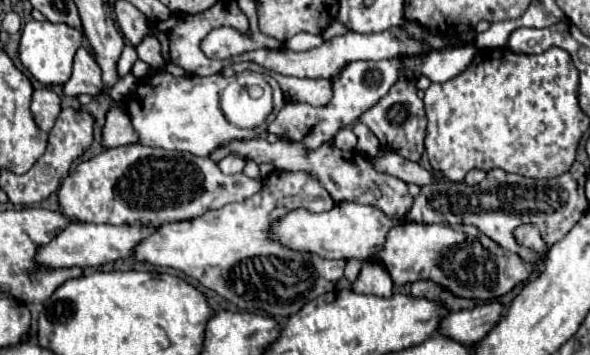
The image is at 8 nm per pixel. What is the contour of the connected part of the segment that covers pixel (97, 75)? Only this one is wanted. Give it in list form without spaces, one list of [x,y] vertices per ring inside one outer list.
[[[80,46],[74,56],[74,70],[70,80],[62,86],[64,96],[80,96],[80,94],[98,94],[102,90],[102,72],[92,54]]]

